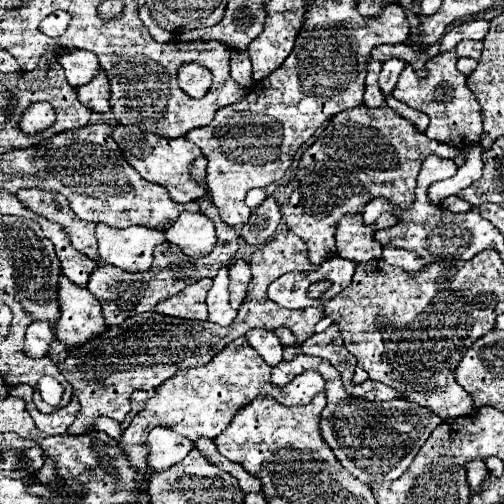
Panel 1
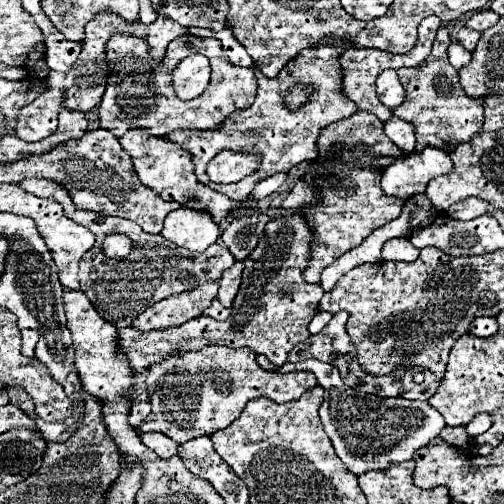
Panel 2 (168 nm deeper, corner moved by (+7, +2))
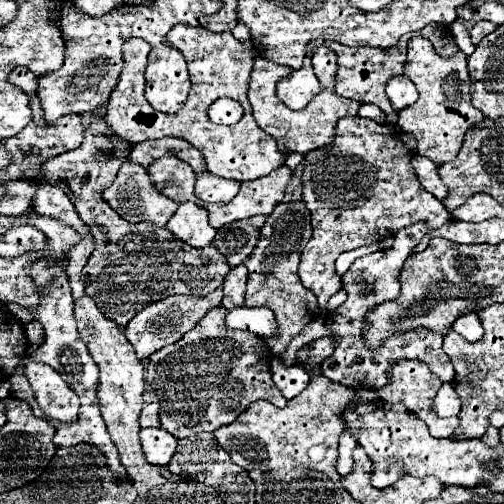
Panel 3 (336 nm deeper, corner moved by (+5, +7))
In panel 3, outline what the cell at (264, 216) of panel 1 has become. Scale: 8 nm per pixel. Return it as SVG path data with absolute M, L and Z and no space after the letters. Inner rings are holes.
M259 215L259 217L249 217L249 219L235 221L231 225L217 229L213 245L227 257L229 267L241 265L243 259L247 255L251 255L265 221L267 221L267 217Z

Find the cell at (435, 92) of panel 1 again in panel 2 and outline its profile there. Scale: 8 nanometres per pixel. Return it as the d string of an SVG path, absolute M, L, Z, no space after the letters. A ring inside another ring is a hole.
M439 28L433 50L429 58L419 68L399 68L397 74L401 78L401 84L405 86L405 102L397 106L393 112L411 122L415 126L417 146L415 150L421 152L425 146L435 146L439 150L451 152L455 146L469 142L473 134L481 130L483 124L483 110L481 110L481 98L469 98L461 84L457 70L447 60L447 48L451 44L447 28Z

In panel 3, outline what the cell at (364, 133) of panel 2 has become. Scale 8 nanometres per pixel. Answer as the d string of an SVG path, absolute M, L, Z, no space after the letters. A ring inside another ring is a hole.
M369 103L361 105L361 109L359 109L359 117L375 119L377 123L383 123L383 121L385 121L385 113L383 113L379 107L375 107L375 105L369 105Z

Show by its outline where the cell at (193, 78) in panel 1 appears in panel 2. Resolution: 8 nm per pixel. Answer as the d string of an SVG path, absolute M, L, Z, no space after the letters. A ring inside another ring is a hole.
M193 54L183 59L173 70L173 88L181 100L191 100L201 96L211 77L211 67L207 57Z

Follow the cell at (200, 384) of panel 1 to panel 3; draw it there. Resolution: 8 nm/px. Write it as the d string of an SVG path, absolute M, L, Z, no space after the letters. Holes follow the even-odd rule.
M223 307L211 309L183 339L149 357L147 381L155 389L159 387L157 391L163 391L161 428L177 439L231 425L259 399L271 401L277 407L287 405L287 399L271 379L273 353L267 349L263 337L227 327L225 315Z

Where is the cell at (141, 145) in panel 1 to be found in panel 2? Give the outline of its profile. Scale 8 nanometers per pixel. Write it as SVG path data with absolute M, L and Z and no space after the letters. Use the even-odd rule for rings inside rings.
M135 128L135 130L129 130L125 136L121 136L119 144L129 152L135 172L139 174L139 180L147 188L157 192L163 200L175 200L185 208L209 212L217 224L230 217L234 211L253 206L253 202L249 202L249 200L237 206L225 194L215 192L209 186L205 186L203 182L199 182L195 176L195 170L193 170L191 156L187 154L187 150L181 150L181 146L177 146L175 142L169 142L169 140L157 138L157 136L149 136L145 130Z

